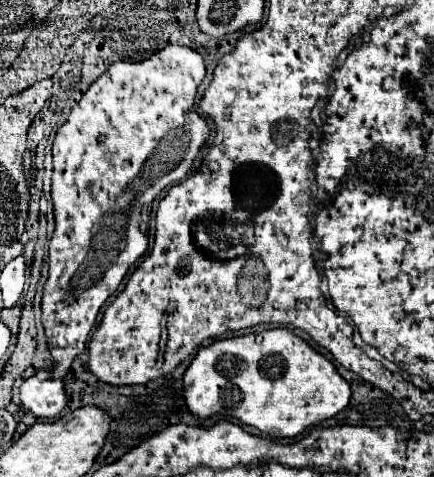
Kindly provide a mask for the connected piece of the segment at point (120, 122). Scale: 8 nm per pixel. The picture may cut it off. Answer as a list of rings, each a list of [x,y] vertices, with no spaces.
[[[177,44],[165,46],[163,50],[155,52],[145,62],[115,62],[115,64],[109,66],[109,70],[105,74],[101,74],[101,78],[97,78],[91,84],[91,88],[83,94],[81,102],[71,110],[69,120],[57,130],[57,136],[55,136],[55,142],[53,142],[53,186],[51,186],[53,188],[53,206],[55,206],[55,232],[53,232],[53,238],[51,238],[51,244],[49,244],[49,278],[47,278],[47,284],[43,288],[43,304],[41,304],[41,310],[43,310],[41,322],[43,322],[43,328],[45,328],[49,350],[51,350],[51,354],[55,358],[55,366],[51,370],[41,370],[35,376],[23,380],[23,384],[19,388],[23,408],[33,412],[39,418],[55,418],[65,408],[67,396],[65,396],[65,388],[63,388],[63,376],[69,372],[69,366],[75,360],[75,356],[79,356],[87,348],[87,338],[89,338],[89,332],[91,332],[91,328],[95,324],[99,308],[107,302],[107,298],[111,294],[115,294],[115,290],[119,288],[119,284],[125,278],[127,270],[135,264],[135,260],[145,254],[147,236],[149,236],[149,226],[147,226],[149,224],[149,214],[147,214],[145,208],[151,210],[151,204],[153,204],[155,196],[163,188],[167,188],[167,186],[171,186],[177,180],[183,180],[187,176],[199,148],[203,146],[205,138],[209,136],[207,122],[195,110],[195,94],[197,94],[197,86],[203,82],[203,78],[205,78],[205,62],[203,62],[201,54],[195,52],[193,48],[177,46]]]

